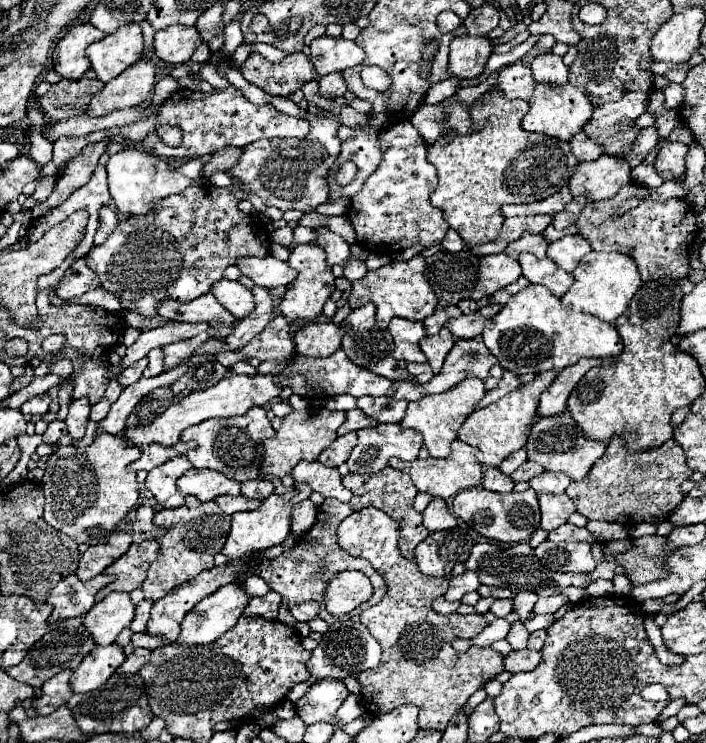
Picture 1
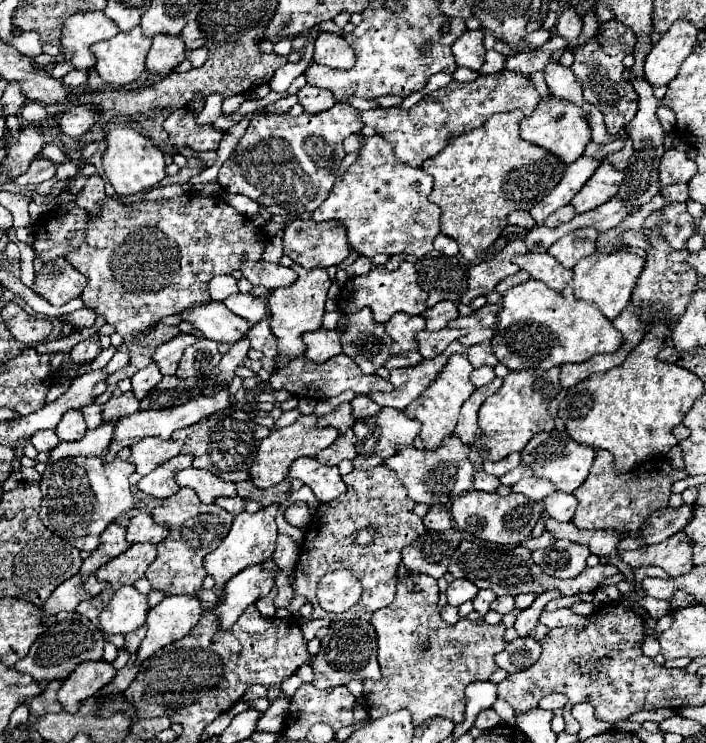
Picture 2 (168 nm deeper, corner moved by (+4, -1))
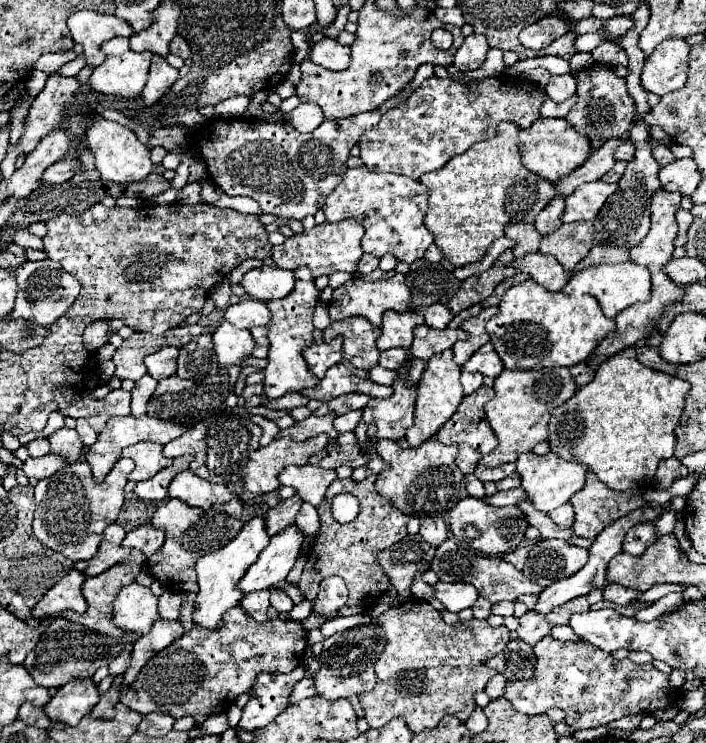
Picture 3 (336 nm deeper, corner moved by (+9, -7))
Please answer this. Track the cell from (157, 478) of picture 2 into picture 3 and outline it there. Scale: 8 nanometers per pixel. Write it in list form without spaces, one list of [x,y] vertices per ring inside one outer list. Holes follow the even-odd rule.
[[[181,456],[181,458],[175,458],[171,466],[159,470],[153,478],[145,480],[145,482],[139,482],[135,486],[135,494],[143,500],[153,500],[153,502],[161,502],[167,498],[167,486],[169,482],[183,470],[189,468],[193,456]]]

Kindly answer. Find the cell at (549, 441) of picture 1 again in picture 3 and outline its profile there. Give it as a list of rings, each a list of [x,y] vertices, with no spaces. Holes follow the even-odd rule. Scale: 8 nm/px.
[[[535,452],[521,454],[517,460],[517,472],[521,476],[521,488],[529,496],[529,502],[541,512],[551,512],[569,502],[569,498],[583,488],[587,476],[587,468],[583,464],[567,462],[553,452],[547,452],[545,456],[537,456]]]

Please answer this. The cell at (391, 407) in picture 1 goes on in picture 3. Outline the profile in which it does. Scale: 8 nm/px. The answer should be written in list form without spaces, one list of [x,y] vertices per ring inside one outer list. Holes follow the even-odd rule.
[[[353,410],[353,412],[347,412],[347,414],[343,414],[343,416],[337,416],[335,422],[333,422],[333,426],[335,426],[335,430],[337,430],[339,434],[343,434],[343,432],[353,432],[353,430],[357,428],[359,420],[361,420],[361,410]]]

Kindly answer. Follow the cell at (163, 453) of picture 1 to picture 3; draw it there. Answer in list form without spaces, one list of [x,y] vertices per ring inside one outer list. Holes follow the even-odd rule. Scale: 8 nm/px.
[[[137,442],[121,452],[125,458],[135,460],[135,470],[129,474],[129,480],[141,482],[157,474],[161,468],[171,466],[173,460],[163,456],[163,446],[155,442]]]

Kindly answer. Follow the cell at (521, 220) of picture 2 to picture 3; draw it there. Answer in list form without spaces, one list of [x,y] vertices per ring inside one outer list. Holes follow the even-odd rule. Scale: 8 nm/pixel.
[[[509,224],[505,226],[505,236],[515,242],[515,246],[511,248],[515,258],[521,258],[529,252],[537,252],[541,240],[541,234],[535,230],[533,224]]]

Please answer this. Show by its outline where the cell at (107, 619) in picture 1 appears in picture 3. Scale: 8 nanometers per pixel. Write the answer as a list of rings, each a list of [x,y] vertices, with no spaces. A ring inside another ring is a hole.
[[[133,582],[119,592],[113,610],[113,622],[119,628],[147,634],[155,620],[159,620],[159,610],[151,588]]]

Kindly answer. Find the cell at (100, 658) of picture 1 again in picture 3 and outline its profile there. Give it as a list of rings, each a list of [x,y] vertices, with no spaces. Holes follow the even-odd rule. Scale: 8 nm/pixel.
[[[73,680],[57,690],[57,694],[43,706],[47,716],[53,722],[63,722],[69,726],[79,724],[83,716],[87,716],[93,706],[99,702],[99,692],[93,680]]]

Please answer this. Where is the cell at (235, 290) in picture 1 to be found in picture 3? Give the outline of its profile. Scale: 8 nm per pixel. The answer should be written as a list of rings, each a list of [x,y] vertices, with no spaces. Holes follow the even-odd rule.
[[[243,298],[239,304],[225,310],[225,320],[237,328],[267,326],[271,322],[271,310],[263,300]]]

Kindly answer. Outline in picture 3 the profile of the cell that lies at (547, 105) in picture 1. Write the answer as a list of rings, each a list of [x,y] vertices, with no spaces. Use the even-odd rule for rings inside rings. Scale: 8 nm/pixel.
[[[543,118],[533,122],[531,128],[519,132],[519,142],[525,168],[551,184],[555,184],[561,176],[567,176],[571,170],[579,168],[591,156],[591,146],[587,138],[577,134],[573,126],[567,124],[563,118]]]

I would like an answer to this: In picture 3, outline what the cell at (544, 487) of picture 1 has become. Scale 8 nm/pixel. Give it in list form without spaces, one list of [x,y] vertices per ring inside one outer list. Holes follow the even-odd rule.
[[[517,488],[517,490],[507,490],[507,492],[497,492],[497,494],[493,494],[493,496],[485,496],[483,500],[487,502],[487,504],[491,504],[491,506],[513,506],[513,504],[517,504],[519,500],[525,500],[527,496],[525,496],[525,492],[521,490],[521,488]]]

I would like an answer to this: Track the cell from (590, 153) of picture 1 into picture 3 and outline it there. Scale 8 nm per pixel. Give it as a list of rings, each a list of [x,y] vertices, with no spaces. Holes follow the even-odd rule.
[[[623,142],[623,144],[617,148],[617,152],[615,152],[615,158],[617,158],[617,160],[625,160],[625,162],[633,160],[633,156],[635,156],[633,142]]]

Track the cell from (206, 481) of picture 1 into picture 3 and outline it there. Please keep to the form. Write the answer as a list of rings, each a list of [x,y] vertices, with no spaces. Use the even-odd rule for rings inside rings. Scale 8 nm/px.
[[[185,470],[169,484],[169,498],[181,498],[189,506],[207,510],[213,502],[229,502],[233,494],[227,486],[205,482],[191,470]]]

